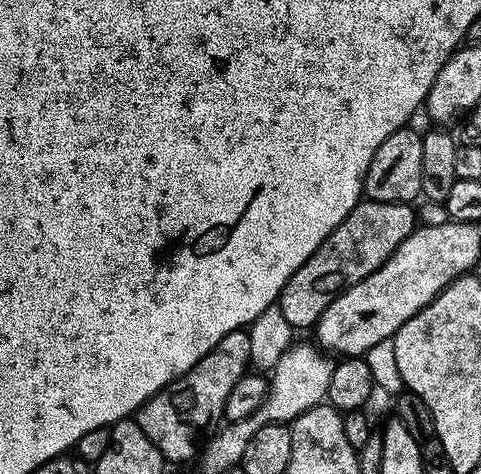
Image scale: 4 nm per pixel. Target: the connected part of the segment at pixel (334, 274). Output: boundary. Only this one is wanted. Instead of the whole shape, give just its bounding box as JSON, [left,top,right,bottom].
[278,199,418,331]

